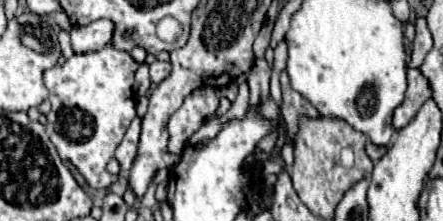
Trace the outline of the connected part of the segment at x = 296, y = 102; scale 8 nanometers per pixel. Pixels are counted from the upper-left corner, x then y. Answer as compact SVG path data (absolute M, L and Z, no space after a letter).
M287 71L281 73L281 91L283 91L283 117L287 123L287 141L293 143L299 129L299 117L301 115L319 117L319 111L309 101L305 101L297 91L291 89Z

